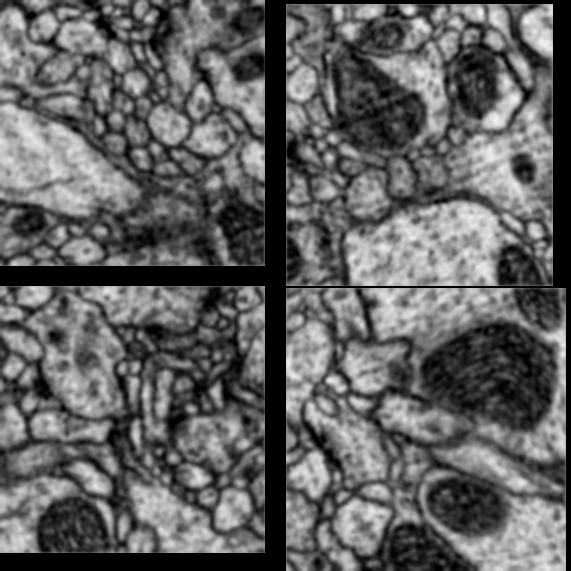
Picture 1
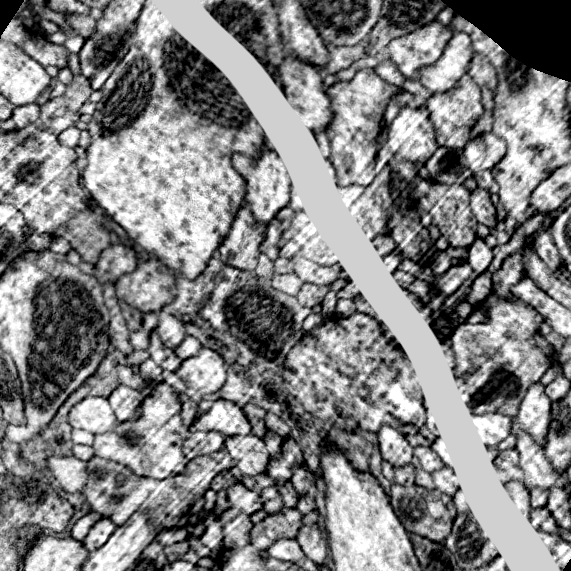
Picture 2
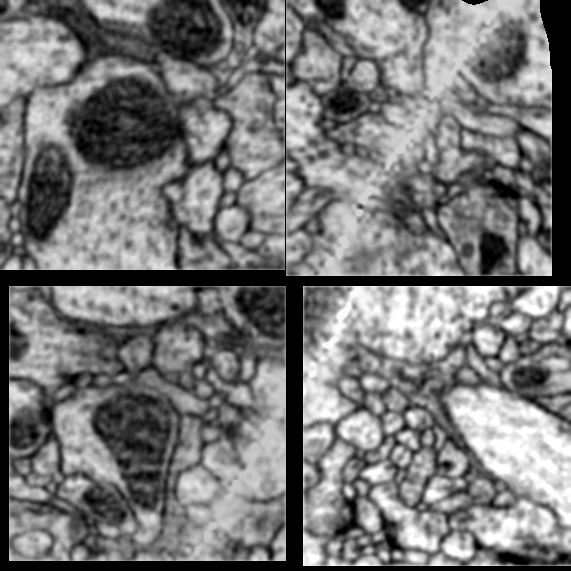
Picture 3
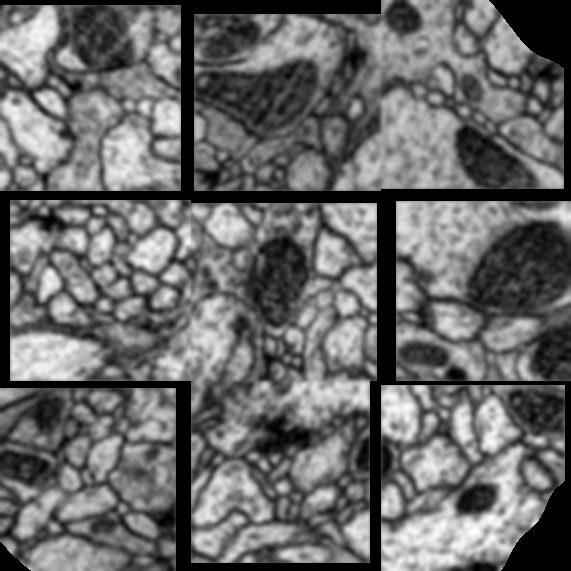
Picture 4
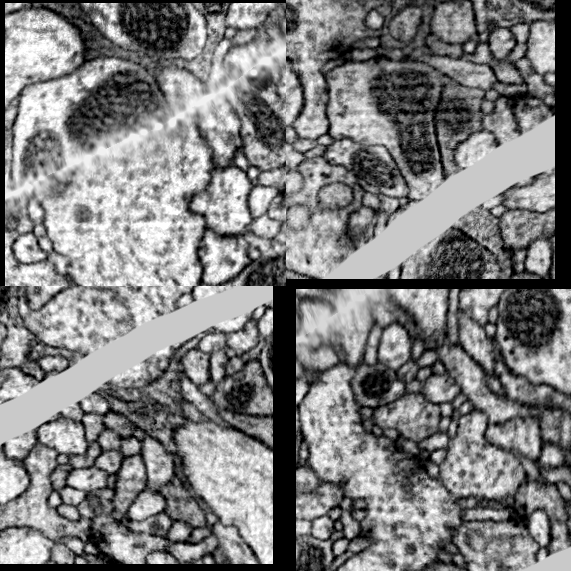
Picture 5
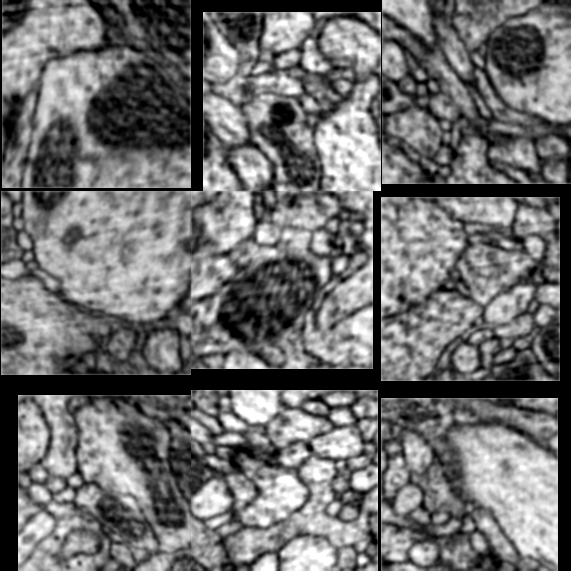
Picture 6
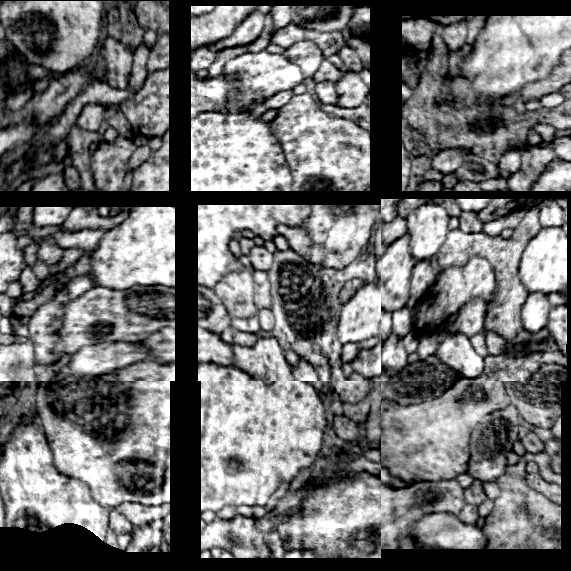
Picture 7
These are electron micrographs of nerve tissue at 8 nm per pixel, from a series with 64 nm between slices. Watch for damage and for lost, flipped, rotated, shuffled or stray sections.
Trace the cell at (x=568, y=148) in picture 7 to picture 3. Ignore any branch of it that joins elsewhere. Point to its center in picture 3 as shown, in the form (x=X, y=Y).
(x=458, y=546)

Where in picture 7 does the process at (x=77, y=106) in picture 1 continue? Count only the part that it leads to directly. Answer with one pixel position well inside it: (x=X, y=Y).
(x=446, y=161)

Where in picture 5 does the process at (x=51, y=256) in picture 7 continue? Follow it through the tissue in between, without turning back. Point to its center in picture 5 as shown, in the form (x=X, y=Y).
(x=414, y=516)

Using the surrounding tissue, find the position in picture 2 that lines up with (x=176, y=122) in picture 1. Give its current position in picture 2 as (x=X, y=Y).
(x=236, y=451)

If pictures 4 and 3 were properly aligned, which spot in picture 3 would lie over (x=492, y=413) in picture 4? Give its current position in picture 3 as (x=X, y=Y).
(x=269, y=29)

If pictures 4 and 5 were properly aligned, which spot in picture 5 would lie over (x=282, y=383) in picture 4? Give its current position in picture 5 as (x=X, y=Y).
(x=371, y=500)

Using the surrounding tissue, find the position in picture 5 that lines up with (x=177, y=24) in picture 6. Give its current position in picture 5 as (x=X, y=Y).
(x=163, y=21)

